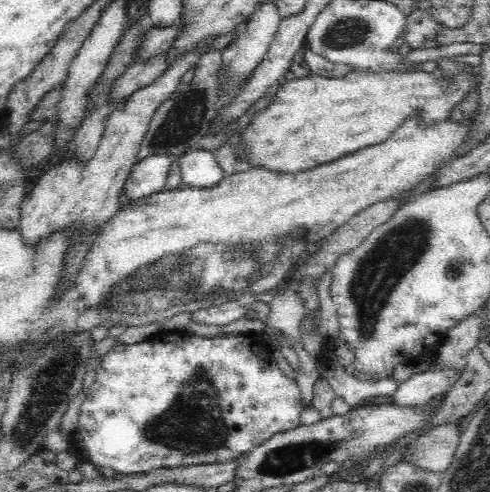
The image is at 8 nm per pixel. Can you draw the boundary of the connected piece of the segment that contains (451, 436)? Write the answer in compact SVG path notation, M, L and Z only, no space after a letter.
M456 423L437 425L407 444L408 448L405 449L405 457L401 463L443 474L451 467L459 437L460 431Z

